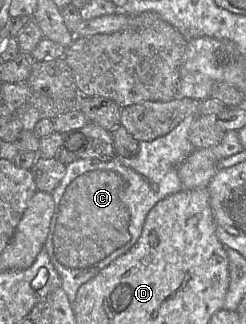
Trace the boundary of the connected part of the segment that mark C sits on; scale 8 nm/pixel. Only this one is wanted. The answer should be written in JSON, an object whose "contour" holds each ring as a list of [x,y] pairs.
{"contour":[[[188,116],[168,134],[153,141],[139,142],[138,152],[133,157],[116,155],[108,161],[78,159],[66,165],[65,176],[51,192],[55,210],[44,247],[61,277],[61,288],[72,304],[80,286],[94,278],[102,269],[137,243],[142,234],[145,219],[156,203],[182,190],[177,169],[196,150],[188,137],[196,118],[197,116]]]}

